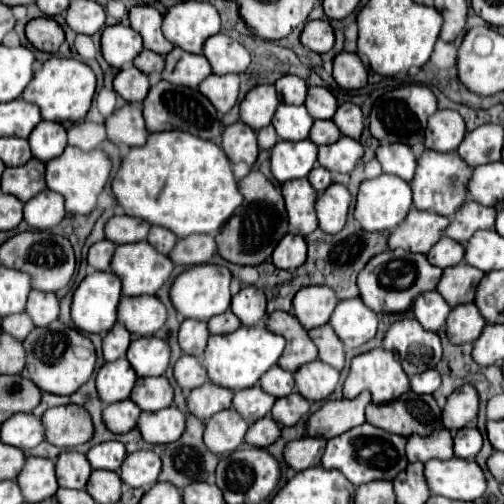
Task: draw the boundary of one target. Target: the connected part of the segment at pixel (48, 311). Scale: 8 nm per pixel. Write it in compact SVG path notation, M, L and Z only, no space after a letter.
M32 290L28 296L26 312L30 314L34 326L48 326L52 320L58 318L58 298L52 292L40 292Z

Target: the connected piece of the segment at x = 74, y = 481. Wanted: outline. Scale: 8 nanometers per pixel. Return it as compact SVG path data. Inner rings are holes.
M60 452L56 460L56 476L58 486L84 490L88 478L92 474L92 466L80 452Z

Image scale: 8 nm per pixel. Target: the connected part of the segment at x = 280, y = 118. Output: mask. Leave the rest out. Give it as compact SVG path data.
M280 104L272 118L272 126L276 128L278 138L292 140L292 142L306 140L312 124L314 124L314 120L310 118L310 114L304 106Z

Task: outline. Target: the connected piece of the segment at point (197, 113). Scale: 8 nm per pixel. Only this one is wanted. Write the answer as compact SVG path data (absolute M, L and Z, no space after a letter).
M160 80L158 84L154 84L150 88L148 96L144 98L144 120L146 120L146 128L150 132L182 130L182 132L190 132L204 140L214 140L224 130L216 108L208 102L208 98L204 98L204 94L200 94L200 90L176 86L166 80Z

